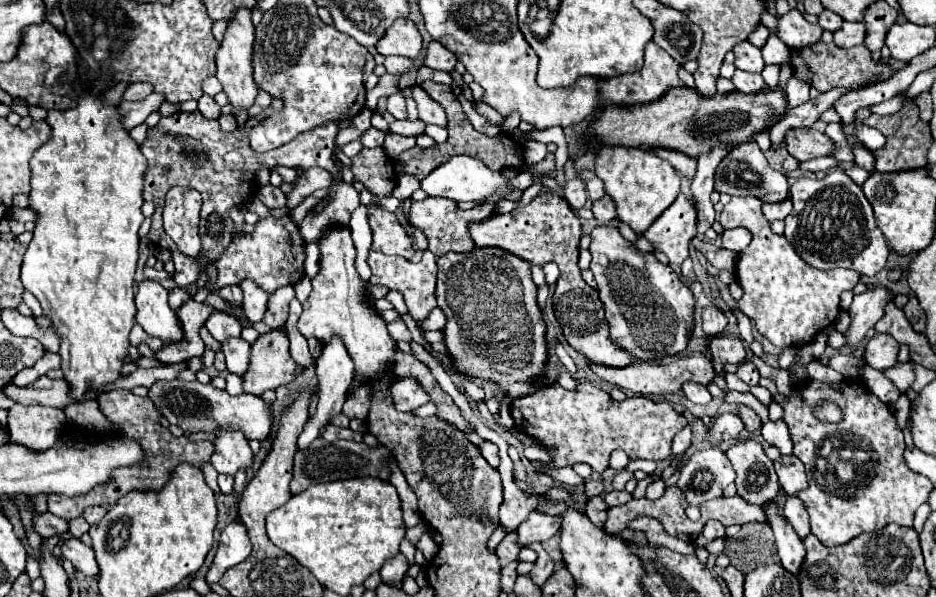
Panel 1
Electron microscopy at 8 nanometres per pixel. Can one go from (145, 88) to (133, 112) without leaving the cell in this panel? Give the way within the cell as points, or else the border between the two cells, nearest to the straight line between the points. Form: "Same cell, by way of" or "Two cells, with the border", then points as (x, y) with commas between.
Two cells, with the border (123, 100), (129, 102), (143, 101), (144, 99), (146, 99), (146, 97), (148, 97), (148, 95), (151, 95), (153, 92)

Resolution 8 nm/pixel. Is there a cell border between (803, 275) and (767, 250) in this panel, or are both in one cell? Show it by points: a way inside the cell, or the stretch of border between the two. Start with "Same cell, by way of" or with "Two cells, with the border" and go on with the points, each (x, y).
Same cell, by way of (789, 256)

